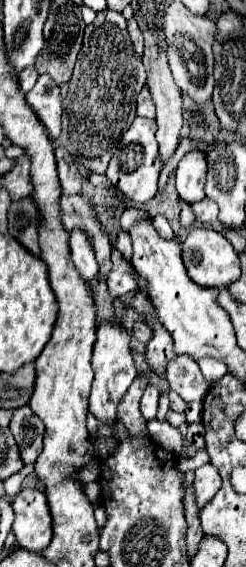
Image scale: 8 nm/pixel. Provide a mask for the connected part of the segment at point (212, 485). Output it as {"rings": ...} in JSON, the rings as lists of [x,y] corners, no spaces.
{"rings":[[[212,464],[196,468],[194,488],[196,488],[196,504],[202,508],[204,504],[208,504],[208,500],[212,500],[216,490],[220,490],[220,472],[212,468]]]}

